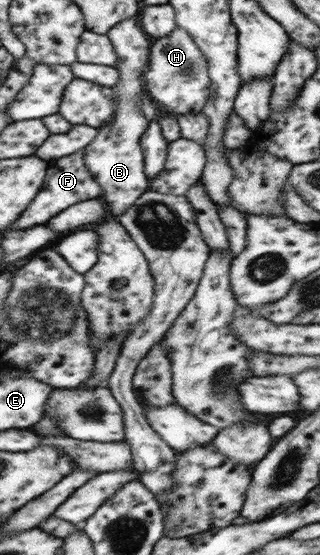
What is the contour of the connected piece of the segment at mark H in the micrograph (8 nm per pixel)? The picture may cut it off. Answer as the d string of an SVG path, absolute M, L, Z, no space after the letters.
M181 27L152 43L141 81L143 90L152 101L162 103L168 112L180 115L203 113L212 93L208 62L190 34Z

